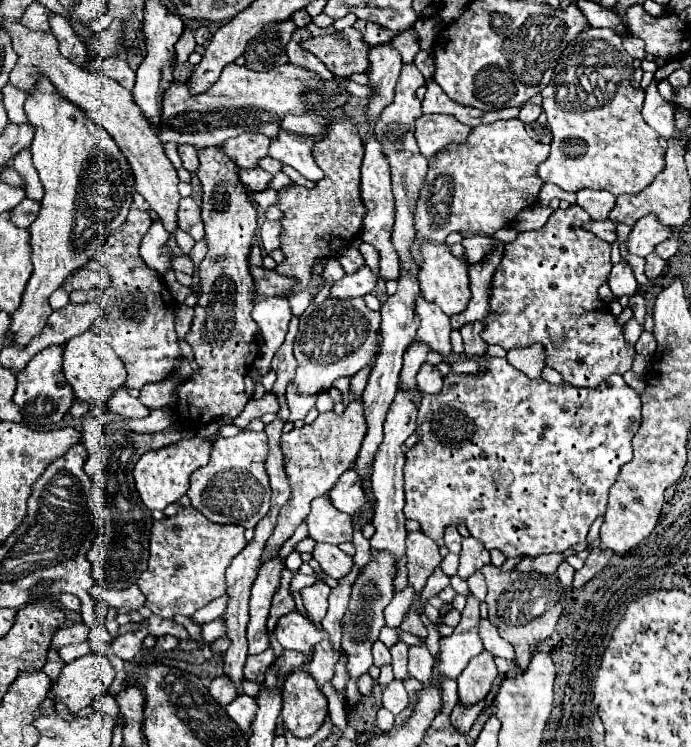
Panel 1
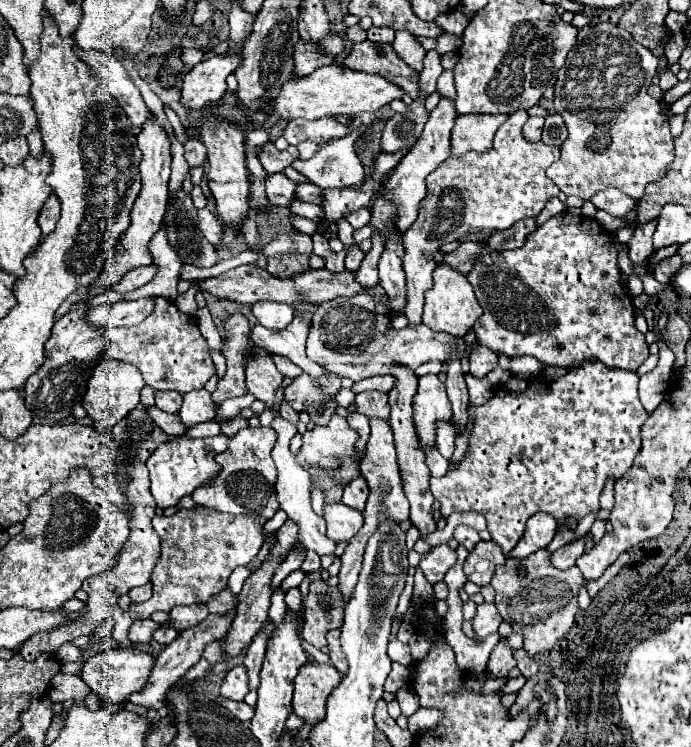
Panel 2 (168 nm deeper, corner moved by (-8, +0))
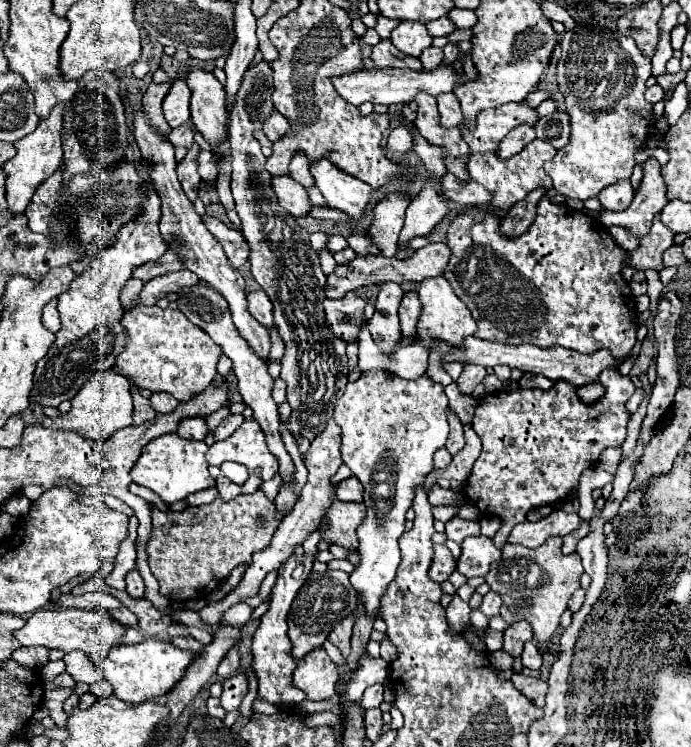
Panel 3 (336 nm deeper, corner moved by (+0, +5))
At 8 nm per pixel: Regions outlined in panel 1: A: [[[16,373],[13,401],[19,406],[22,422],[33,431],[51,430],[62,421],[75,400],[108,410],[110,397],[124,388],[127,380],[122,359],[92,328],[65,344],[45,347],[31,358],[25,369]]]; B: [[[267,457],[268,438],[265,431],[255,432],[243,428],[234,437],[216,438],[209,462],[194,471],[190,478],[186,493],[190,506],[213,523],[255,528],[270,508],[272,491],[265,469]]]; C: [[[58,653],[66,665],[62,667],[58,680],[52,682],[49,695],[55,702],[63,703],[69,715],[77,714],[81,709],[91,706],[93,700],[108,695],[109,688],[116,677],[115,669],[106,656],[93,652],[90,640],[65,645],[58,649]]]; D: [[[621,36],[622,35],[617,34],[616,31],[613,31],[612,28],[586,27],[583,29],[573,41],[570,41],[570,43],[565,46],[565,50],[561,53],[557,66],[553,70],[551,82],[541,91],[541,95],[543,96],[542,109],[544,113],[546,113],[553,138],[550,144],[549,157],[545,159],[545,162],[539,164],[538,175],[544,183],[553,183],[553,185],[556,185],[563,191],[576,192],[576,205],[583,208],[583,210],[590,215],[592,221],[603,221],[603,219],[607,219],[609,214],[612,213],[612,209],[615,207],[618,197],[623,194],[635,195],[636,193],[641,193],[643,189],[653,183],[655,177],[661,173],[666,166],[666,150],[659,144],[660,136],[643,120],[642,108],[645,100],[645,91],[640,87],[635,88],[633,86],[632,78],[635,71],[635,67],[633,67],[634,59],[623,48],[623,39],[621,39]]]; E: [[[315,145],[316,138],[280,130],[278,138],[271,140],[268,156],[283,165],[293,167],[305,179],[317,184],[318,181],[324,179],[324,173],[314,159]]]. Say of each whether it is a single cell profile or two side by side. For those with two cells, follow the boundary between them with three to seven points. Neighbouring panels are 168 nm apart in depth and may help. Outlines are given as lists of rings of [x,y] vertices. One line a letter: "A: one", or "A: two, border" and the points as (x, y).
A: two, border (64, 344), (61, 364), (62, 372), (71, 387), (75, 399)
B: one
C: two, border (92, 652), (88, 652), (71, 662), (65, 663)
D: two, border (576, 192), (588, 187), (608, 190), (617, 197)
E: one

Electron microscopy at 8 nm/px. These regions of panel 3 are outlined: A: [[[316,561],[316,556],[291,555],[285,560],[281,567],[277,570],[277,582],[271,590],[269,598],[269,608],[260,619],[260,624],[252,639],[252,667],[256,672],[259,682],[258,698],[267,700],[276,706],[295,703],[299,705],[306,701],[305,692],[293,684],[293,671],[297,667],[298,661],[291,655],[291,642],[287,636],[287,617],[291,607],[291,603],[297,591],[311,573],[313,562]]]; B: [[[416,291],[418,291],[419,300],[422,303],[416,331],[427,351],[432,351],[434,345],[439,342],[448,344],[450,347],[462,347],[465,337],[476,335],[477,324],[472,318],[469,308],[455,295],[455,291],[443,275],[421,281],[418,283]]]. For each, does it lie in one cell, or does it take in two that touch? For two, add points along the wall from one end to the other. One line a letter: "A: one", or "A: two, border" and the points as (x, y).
A: one
B: one

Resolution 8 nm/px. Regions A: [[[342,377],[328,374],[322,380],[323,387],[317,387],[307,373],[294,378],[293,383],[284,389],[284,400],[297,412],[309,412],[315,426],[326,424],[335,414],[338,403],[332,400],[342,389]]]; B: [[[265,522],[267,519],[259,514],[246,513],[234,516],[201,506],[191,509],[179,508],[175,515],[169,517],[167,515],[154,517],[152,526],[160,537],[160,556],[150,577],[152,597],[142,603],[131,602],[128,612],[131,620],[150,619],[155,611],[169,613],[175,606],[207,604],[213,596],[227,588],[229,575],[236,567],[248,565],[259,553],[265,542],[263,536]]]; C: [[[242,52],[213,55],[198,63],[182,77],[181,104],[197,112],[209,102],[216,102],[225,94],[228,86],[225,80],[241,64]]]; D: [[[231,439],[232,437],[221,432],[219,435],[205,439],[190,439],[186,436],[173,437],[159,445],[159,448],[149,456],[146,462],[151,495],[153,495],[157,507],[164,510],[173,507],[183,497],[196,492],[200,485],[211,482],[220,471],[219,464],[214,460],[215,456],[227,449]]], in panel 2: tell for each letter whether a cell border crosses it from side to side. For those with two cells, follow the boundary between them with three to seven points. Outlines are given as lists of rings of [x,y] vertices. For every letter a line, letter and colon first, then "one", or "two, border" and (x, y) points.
A: one
B: one
C: one
D: one

